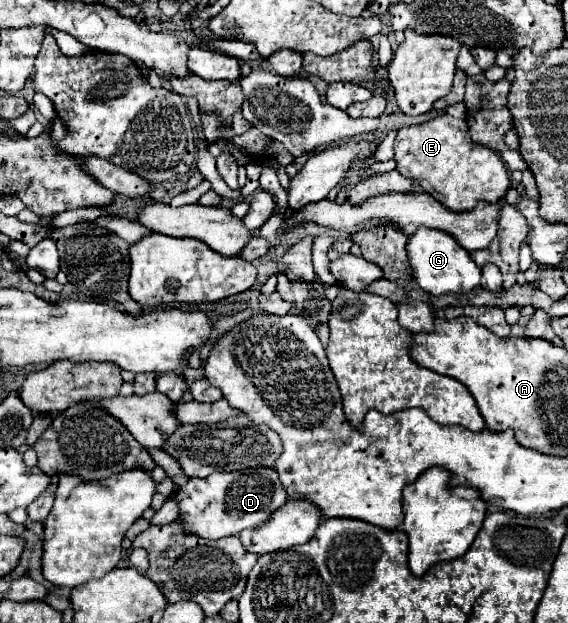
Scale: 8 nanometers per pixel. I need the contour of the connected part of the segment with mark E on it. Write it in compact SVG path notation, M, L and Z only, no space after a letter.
M440 114L418 126L400 128L394 140L396 170L402 176L418 180L422 186L430 186L430 192L446 208L454 212L472 210L478 200L498 202L510 190L510 174L488 146L476 144L468 136L466 120L456 120L450 114Z

